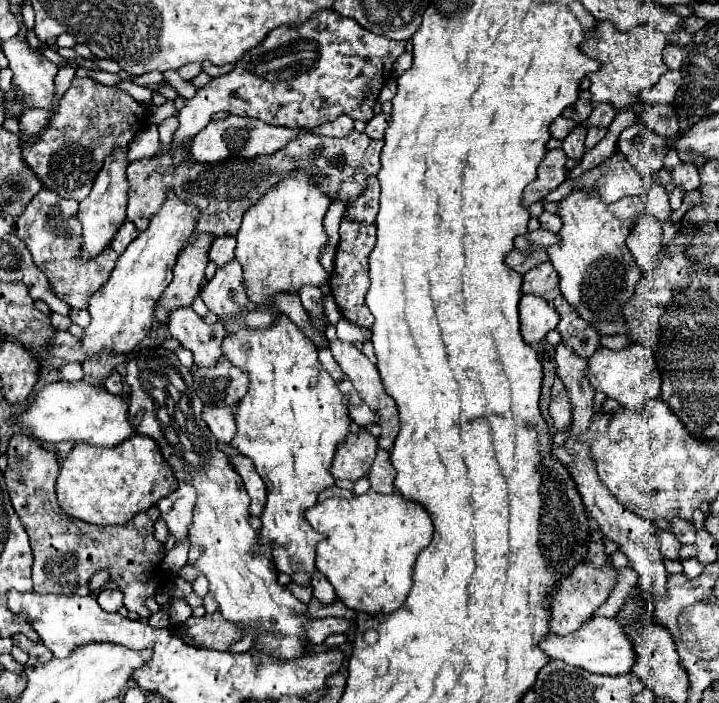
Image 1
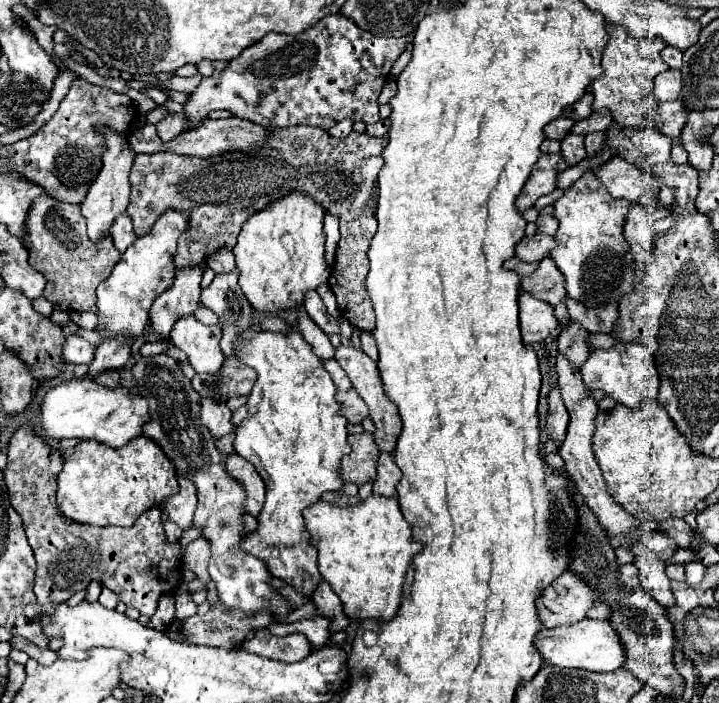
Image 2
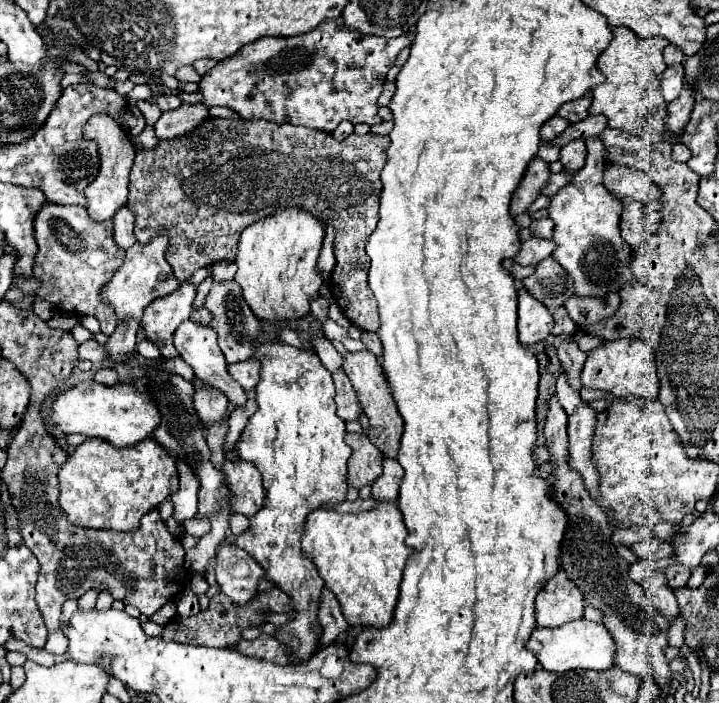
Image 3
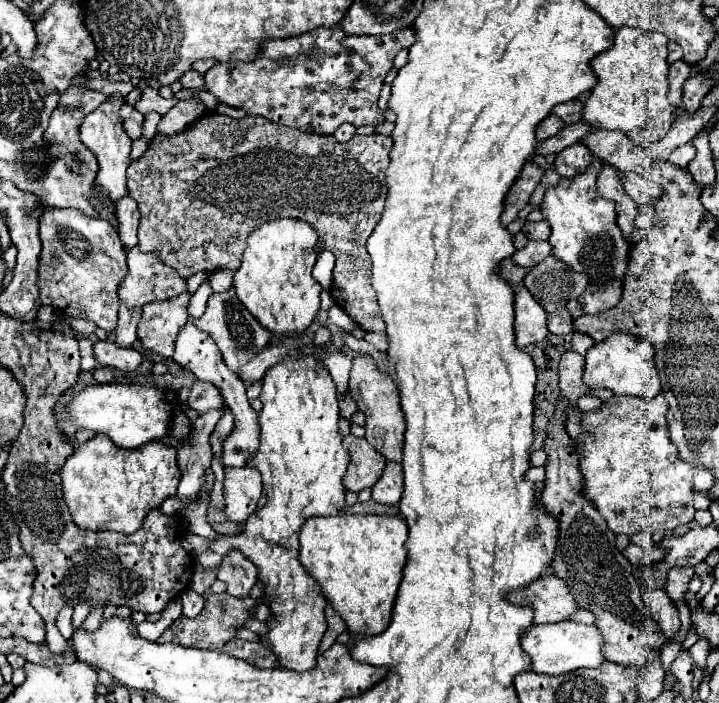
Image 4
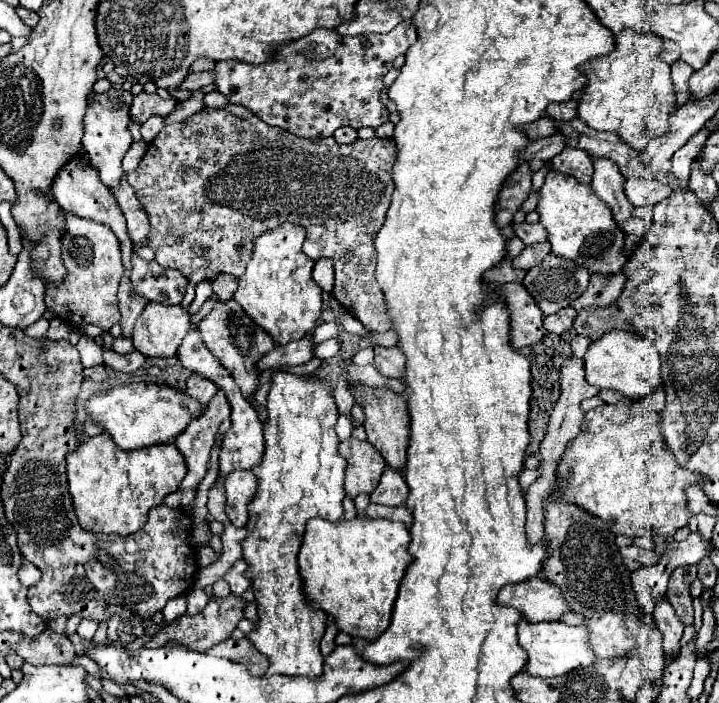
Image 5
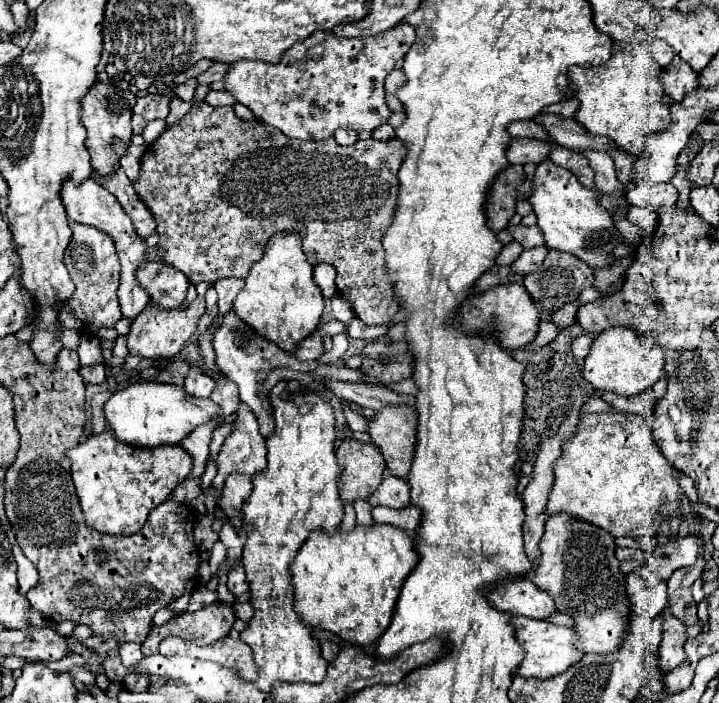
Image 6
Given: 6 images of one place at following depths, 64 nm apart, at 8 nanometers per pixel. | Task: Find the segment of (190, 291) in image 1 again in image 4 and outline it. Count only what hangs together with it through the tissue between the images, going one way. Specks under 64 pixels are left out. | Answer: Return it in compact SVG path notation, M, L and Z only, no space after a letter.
M182 294L166 302L150 302L150 306L142 308L138 340L146 352L160 354L162 358L172 356L178 330L182 330L188 320L188 302L190 296Z

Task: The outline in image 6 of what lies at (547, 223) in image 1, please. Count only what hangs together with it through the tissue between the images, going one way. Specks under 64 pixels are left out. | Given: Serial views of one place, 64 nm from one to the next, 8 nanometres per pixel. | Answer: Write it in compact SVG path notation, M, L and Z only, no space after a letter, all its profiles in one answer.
M508 226L508 232L518 244L522 244L522 248L544 246L544 236L538 226Z

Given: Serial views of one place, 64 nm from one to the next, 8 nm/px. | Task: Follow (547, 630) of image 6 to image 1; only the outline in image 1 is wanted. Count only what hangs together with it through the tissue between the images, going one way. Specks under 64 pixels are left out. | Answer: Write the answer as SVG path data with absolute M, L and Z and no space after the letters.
M594 616L594 618L590 618L590 622L584 622L574 634L568 634L568 636L558 636L558 634L550 632L550 634L546 634L546 638L542 638L540 648L544 650L544 654L550 660L562 660L570 666L584 668L594 674L610 674L610 676L628 674L634 664L632 642L622 632L622 626L618 624L616 618Z

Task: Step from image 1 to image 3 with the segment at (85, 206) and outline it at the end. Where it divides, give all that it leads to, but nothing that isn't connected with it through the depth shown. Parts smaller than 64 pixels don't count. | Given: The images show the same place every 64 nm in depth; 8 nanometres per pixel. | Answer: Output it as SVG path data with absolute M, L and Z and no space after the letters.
M94 114L90 118L90 122L86 122L84 138L90 138L92 142L96 142L98 154L100 154L100 172L98 172L96 180L84 190L86 200L88 200L86 210L92 220L98 220L98 222L110 220L116 214L116 210L120 206L124 206L128 200L128 174L134 164L136 152L134 152L134 146L130 142L128 134L124 132L124 128L106 114Z

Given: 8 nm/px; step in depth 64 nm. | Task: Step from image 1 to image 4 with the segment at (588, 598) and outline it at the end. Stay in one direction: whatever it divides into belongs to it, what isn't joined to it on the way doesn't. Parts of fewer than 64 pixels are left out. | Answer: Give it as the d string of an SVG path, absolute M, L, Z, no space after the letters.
M554 574L538 578L530 586L526 586L526 590L510 592L508 602L532 606L534 624L562 622L578 610L578 604L568 586L564 584L564 580L554 578Z

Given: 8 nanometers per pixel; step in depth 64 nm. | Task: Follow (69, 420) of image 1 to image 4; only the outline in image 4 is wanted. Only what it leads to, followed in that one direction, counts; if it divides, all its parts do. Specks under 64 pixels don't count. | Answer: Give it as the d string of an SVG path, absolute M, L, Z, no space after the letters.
M92 384L74 394L70 404L70 416L80 428L106 434L120 448L138 448L152 440L164 440L170 434L170 414L174 414L174 402L162 390L136 384Z

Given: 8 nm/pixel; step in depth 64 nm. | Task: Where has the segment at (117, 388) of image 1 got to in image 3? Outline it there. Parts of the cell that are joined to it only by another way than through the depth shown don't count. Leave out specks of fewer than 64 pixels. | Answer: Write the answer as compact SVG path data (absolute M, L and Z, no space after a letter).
M98 368L94 374L94 380L100 384L116 384L118 382L118 374L114 368Z

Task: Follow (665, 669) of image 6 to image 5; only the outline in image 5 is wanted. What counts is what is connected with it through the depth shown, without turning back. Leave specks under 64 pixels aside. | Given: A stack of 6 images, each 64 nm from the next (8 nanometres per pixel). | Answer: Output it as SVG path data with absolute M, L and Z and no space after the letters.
M668 600L658 602L656 612L654 612L654 618L656 618L658 628L662 630L662 636L664 636L664 642L662 642L664 658L670 664L680 654L680 638L682 638L682 632L684 632L684 624L674 614L674 608L670 606Z

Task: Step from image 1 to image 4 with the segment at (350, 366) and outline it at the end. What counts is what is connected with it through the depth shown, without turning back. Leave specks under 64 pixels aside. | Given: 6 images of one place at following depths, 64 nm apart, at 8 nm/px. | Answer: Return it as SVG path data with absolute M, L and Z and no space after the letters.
M372 356L354 358L352 370L350 370L350 396L356 400L358 410L366 416L366 440L386 458L392 462L402 460L402 448L404 448L404 430L406 420L400 406L400 394L398 386L392 382L392 378L384 372L380 372L372 360Z

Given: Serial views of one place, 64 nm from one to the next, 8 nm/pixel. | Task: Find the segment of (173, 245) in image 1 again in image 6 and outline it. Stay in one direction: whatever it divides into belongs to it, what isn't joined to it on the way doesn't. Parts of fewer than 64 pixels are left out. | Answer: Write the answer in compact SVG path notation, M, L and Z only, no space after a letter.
M164 262L142 264L136 278L146 288L150 298L164 308L178 308L184 302L190 286L180 270L168 268Z

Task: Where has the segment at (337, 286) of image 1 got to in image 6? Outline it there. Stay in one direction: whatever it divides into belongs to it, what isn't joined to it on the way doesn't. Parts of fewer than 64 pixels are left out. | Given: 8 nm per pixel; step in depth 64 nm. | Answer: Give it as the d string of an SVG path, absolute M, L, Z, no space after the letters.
M206 102L192 106L192 110L178 120L174 126L168 126L164 130L164 134L146 148L142 160L140 160L140 180L134 182L134 188L138 192L138 196L144 200L144 204L148 206L148 210L154 214L156 218L156 232L160 234L160 248L166 250L164 254L164 262L174 266L176 270L180 270L192 284L198 282L208 282L214 284L220 278L246 278L246 274L250 272L250 266L254 262L258 262L258 258L262 258L264 246L270 240L270 236L274 236L276 232L296 232L302 238L302 248L304 254L308 258L310 264L332 264L336 268L336 286L338 286L338 294L342 298L346 298L348 302L352 300L352 308L354 314L364 322L364 324L384 324L388 320L392 320L392 316L398 312L400 302L394 294L394 286L390 286L390 280L386 278L386 260L384 260L384 250L382 250L382 238L394 218L394 210L396 210L396 200L398 200L398 170L402 166L402 158L406 158L406 146L398 140L358 140L352 146L338 146L334 138L326 138L326 140L294 140L284 136L282 132L278 132L274 126L268 126L264 122L244 122L236 116L232 106L222 106L222 108L214 108Z

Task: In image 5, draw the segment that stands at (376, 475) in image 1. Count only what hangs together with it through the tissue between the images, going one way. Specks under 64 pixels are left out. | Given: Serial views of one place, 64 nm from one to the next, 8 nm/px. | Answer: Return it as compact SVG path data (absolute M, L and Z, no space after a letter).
M386 468L382 474L380 484L376 490L370 494L370 502L374 504L384 504L384 506L402 506L408 498L408 484L402 476L400 470Z

